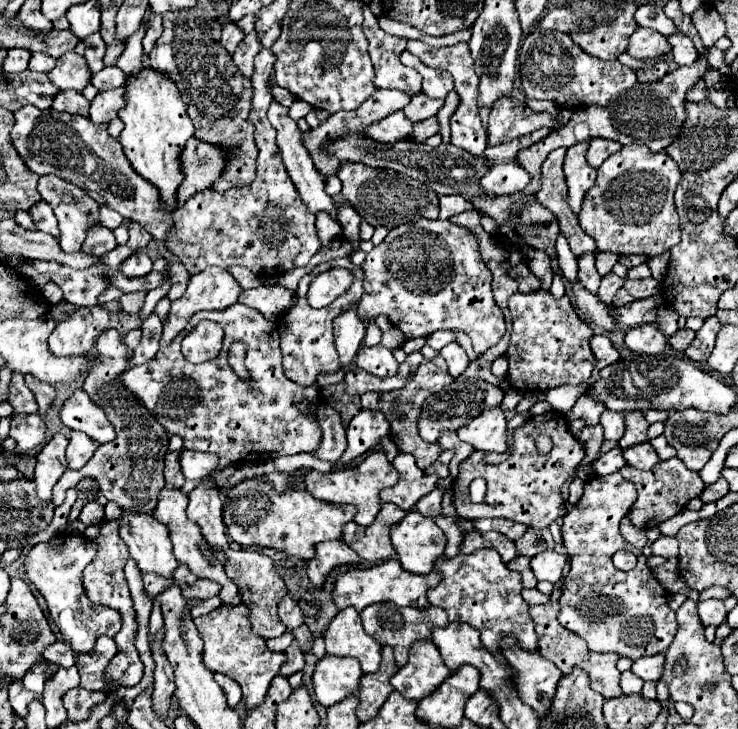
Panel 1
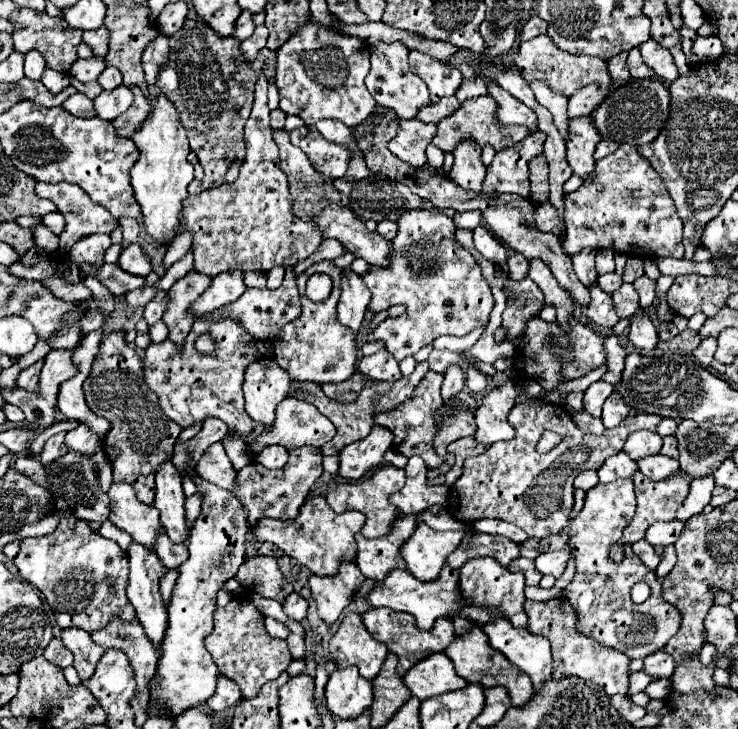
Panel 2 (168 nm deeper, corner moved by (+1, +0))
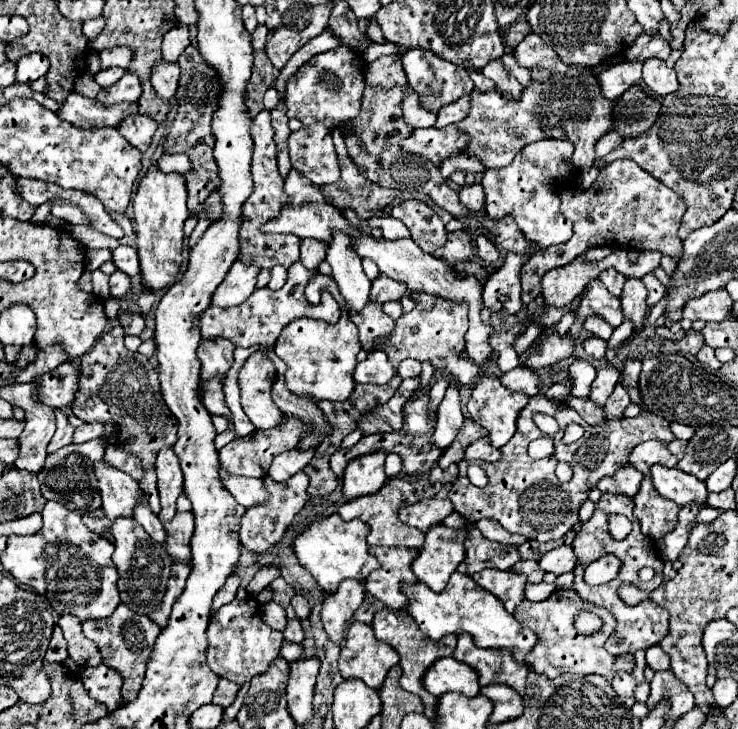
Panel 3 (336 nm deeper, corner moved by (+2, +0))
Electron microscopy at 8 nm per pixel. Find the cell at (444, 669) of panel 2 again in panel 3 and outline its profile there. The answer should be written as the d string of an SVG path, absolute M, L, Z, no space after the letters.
M451 656L433 662L423 674L421 682L423 688L433 696L441 696L445 692L461 692L465 696L479 694L477 674L473 674L469 666L459 664Z

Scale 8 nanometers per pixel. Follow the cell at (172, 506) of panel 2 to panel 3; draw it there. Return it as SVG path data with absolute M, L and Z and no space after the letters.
M163 448L155 462L157 472L157 488L161 500L159 520L165 524L175 516L175 500L183 492L183 474L179 468L179 460L171 448Z

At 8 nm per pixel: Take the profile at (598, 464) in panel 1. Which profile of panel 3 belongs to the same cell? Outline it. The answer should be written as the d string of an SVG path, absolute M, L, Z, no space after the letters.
M623 464L613 476L605 476L603 480L599 480L597 488L601 492L621 492L621 494L635 496L641 480L643 474L637 472L637 468L633 468L631 464Z

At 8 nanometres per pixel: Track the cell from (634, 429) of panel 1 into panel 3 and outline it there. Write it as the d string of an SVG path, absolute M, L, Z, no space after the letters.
M649 440L643 444L637 444L633 452L629 454L629 464L635 466L641 474L649 476L649 468L653 464L663 464L663 466L677 466L677 458L667 450L667 446L659 440Z

